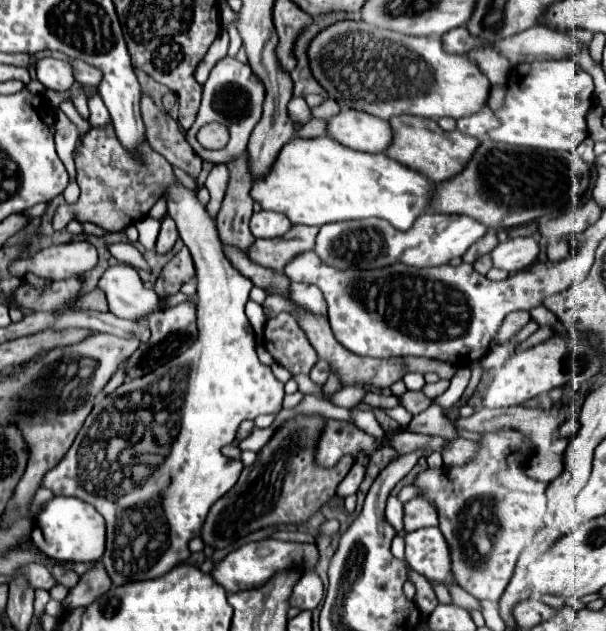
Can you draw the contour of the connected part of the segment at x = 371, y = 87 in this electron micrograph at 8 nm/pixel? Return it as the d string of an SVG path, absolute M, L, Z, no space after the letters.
M340 20L324 30L320 30L308 46L308 62L310 72L316 82L328 92L332 100L338 102L342 110L360 110L382 120L390 120L392 116L412 114L422 118L462 118L486 106L486 98L490 94L490 82L478 74L474 62L460 54L448 54L442 48L440 38L426 38L426 36L408 36L394 30L370 26L364 20Z

